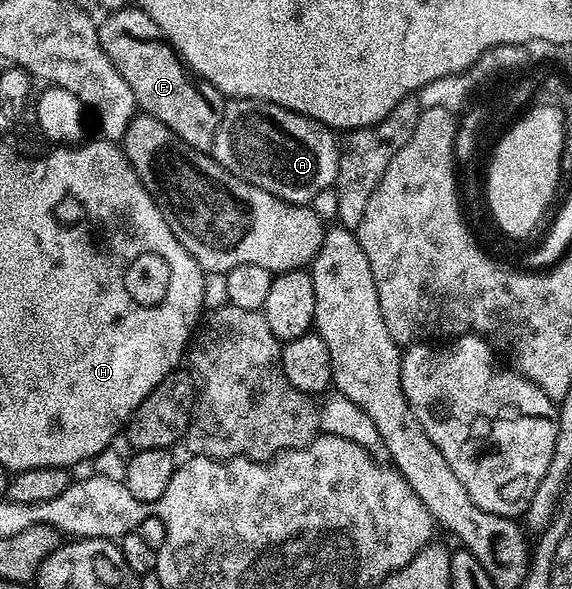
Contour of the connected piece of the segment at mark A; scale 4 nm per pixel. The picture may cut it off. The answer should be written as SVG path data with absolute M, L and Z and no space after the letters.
M232 98L225 103L210 155L230 174L291 204L308 206L316 194L335 185L340 149L332 136L333 129L309 116L265 100Z

